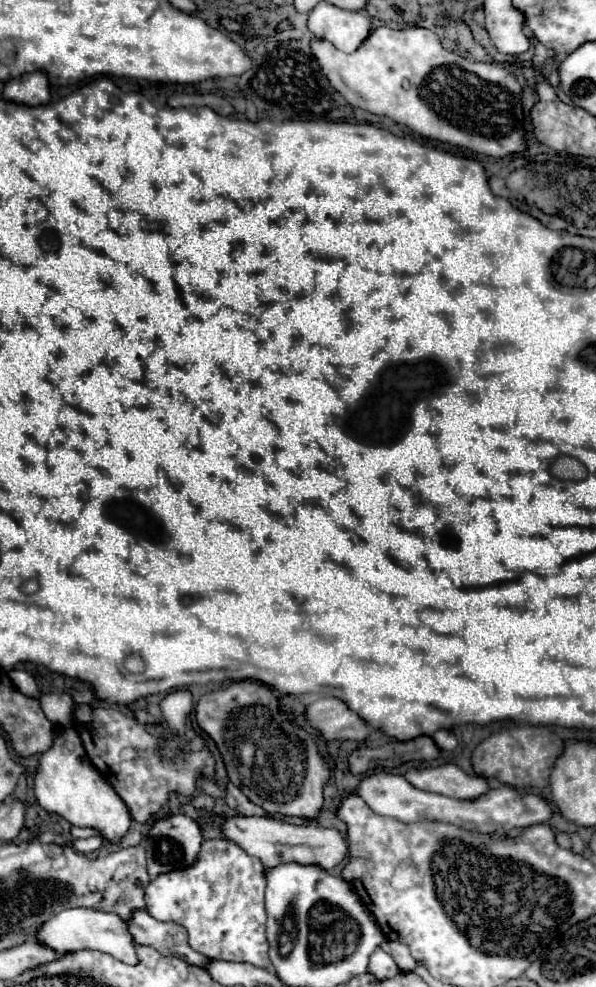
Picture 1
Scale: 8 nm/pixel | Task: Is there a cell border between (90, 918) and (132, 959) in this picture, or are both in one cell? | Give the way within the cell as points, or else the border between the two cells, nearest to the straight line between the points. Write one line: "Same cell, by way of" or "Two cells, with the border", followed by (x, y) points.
Same cell, by way of (94, 927)

